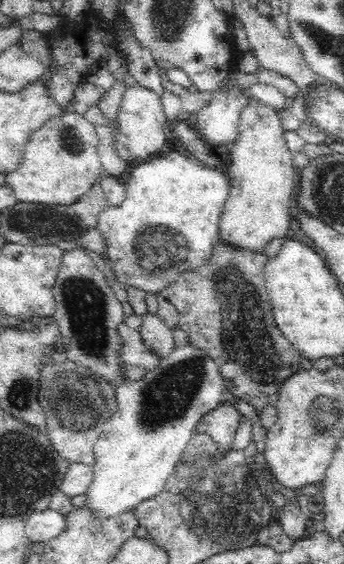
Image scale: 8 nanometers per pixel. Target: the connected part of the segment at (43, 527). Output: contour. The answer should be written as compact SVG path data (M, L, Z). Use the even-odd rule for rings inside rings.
M52 508L31 514L25 523L25 532L31 543L52 541L57 538L67 526L63 512L56 512Z

